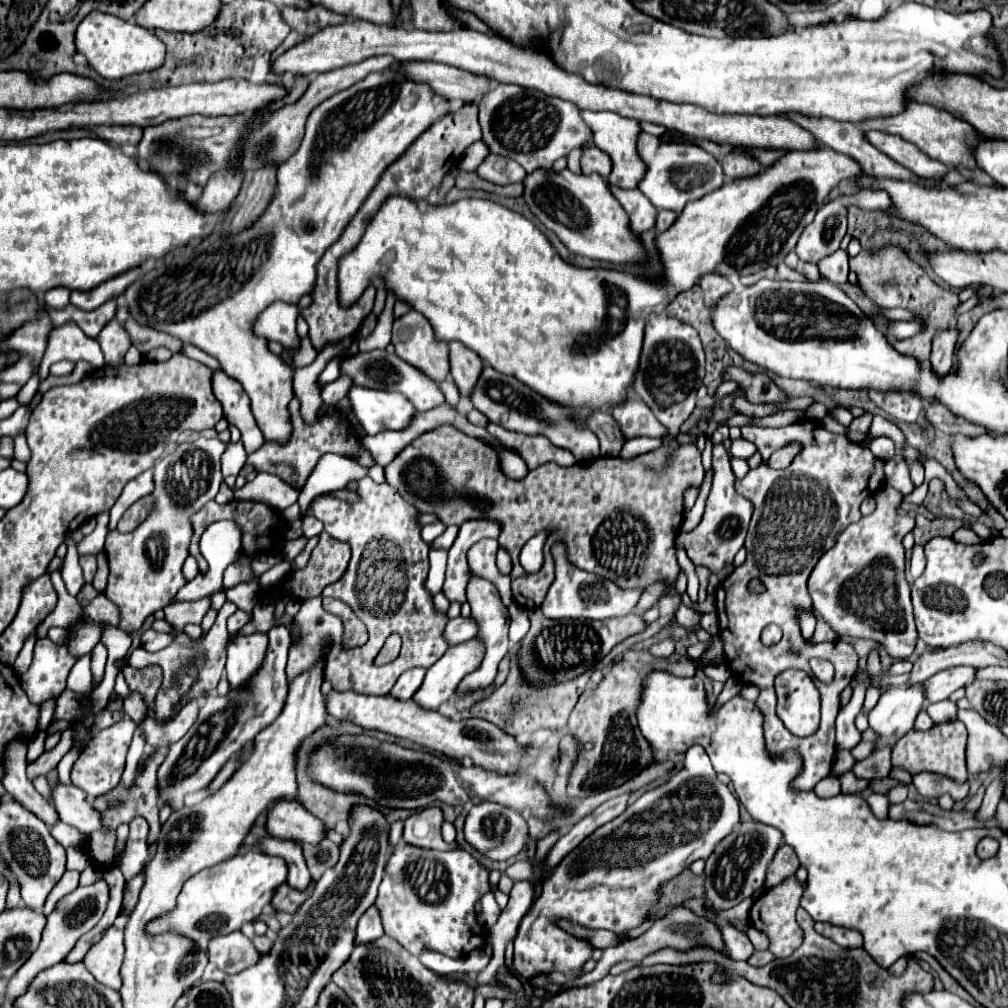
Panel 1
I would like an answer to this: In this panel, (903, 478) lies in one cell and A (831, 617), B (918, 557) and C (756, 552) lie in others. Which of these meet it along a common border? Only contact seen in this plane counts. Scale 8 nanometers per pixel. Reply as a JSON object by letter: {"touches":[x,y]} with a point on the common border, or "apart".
{"A":{"touches":[894,488]},"B":"apart","C":{"touches":[883,473]}}

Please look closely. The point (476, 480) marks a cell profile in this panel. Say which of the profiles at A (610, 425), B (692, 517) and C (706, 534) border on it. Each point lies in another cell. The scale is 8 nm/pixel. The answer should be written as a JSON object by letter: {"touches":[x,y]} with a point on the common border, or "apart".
{"A":{"touches":[609,456]},"B":{"touches":[682,520]},"C":{"touches":[675,539]}}

